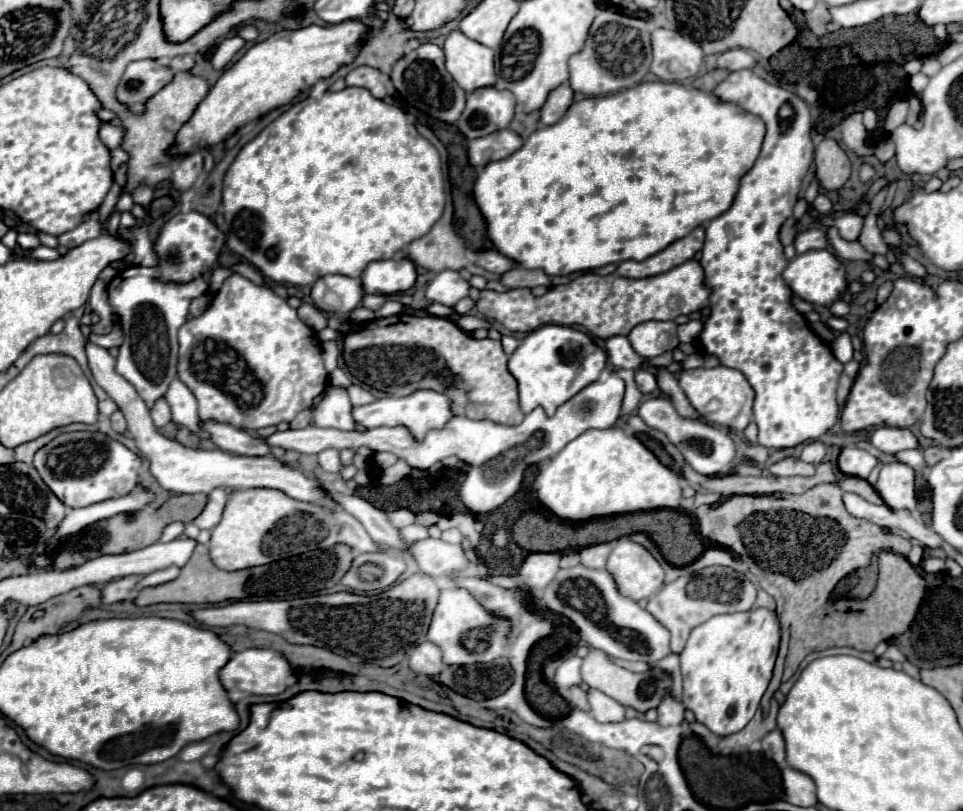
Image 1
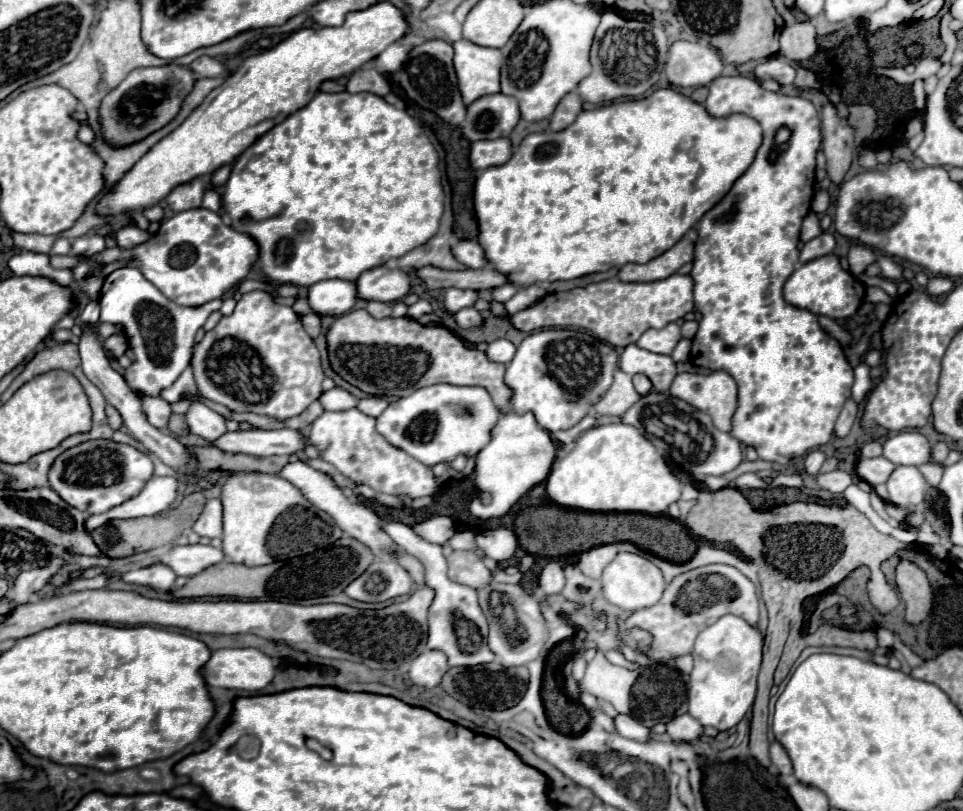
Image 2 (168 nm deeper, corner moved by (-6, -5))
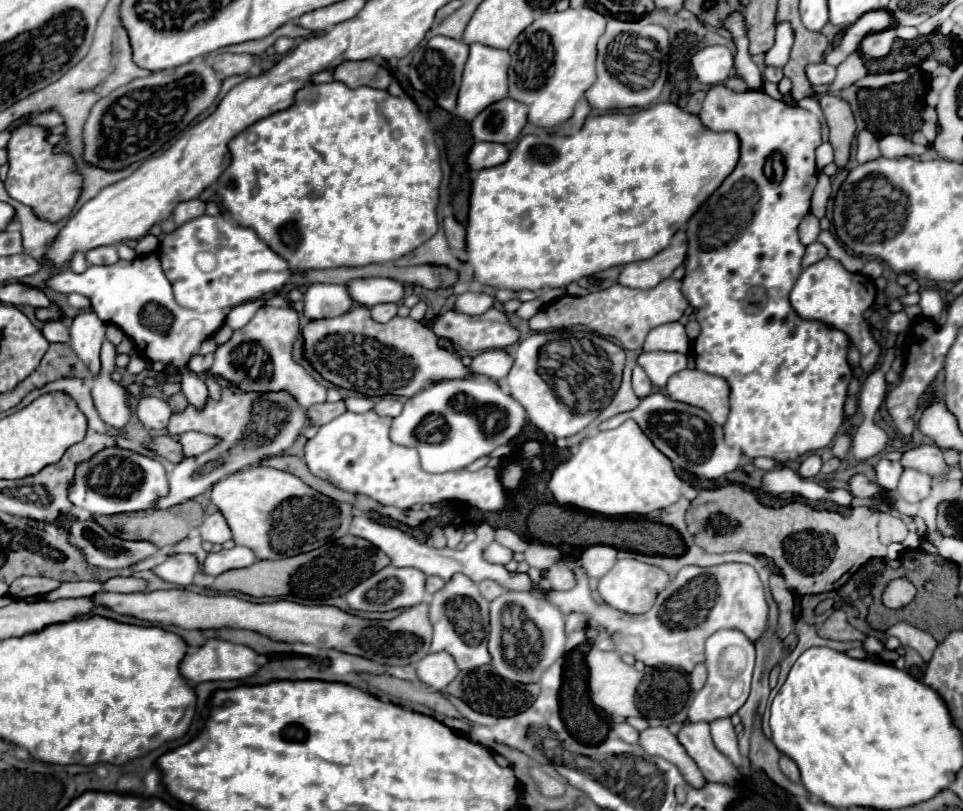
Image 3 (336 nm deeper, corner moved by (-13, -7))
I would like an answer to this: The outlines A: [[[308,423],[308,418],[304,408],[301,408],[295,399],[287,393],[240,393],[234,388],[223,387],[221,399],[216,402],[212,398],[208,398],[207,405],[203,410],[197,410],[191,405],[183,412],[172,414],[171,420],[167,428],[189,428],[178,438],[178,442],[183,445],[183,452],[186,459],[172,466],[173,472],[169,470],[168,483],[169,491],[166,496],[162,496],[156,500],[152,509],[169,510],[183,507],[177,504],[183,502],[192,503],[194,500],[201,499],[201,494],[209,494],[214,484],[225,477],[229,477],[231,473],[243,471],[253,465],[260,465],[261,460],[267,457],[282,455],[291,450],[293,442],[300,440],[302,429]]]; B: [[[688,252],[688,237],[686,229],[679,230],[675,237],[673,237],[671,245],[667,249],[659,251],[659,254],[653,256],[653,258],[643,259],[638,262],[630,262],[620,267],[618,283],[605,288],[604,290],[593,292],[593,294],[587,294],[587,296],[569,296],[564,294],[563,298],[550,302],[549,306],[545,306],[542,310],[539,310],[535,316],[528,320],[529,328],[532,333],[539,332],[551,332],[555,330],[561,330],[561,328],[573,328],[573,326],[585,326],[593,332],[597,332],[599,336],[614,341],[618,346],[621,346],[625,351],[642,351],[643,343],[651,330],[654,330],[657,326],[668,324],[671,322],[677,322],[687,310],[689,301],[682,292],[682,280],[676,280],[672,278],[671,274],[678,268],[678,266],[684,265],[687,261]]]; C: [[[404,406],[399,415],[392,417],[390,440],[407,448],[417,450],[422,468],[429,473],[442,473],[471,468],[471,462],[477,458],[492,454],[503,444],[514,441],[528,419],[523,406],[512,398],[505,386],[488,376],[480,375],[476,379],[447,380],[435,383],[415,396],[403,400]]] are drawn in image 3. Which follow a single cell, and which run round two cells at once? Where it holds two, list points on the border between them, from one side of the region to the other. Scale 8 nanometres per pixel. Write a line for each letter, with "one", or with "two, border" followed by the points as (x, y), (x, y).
A: two, border (188, 431), (196, 430), (211, 433), (217, 435), (221, 441), (203, 453), (186, 457)
B: two, border (670, 277), (665, 277), (653, 287), (648, 288), (629, 287), (617, 283)
C: one

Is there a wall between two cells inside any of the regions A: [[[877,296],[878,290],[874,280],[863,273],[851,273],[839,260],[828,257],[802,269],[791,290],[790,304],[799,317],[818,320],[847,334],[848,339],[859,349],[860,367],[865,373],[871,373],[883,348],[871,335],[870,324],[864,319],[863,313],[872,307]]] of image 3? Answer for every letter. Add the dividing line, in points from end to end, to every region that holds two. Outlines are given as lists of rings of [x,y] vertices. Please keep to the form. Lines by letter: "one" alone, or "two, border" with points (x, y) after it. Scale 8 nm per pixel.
A: one

